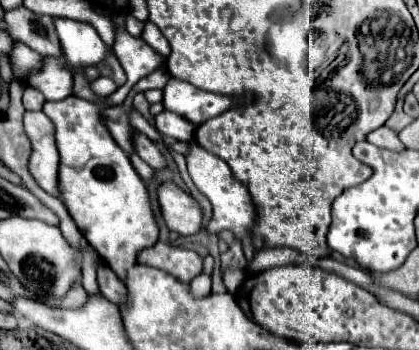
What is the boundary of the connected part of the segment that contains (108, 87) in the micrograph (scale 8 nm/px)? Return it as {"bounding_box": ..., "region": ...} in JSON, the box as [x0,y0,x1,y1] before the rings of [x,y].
{"bounding_box":[91,76,117,96],"region":[[[101,76],[101,78],[97,78],[97,80],[91,82],[91,90],[97,96],[109,96],[109,94],[113,94],[117,90],[117,86],[115,86],[115,82],[111,78],[103,78]]]}

